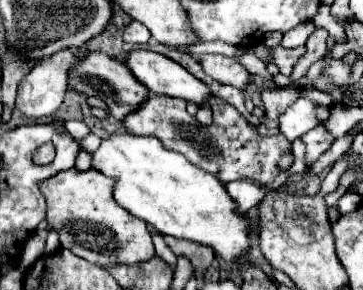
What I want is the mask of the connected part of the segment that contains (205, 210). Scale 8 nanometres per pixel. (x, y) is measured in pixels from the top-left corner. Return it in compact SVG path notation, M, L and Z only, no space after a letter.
M108 134L102 138L100 148L92 154L92 168L112 176L114 182L114 198L116 202L132 212L134 216L142 218L144 222L158 228L162 234L174 238L194 240L198 244L210 246L218 252L226 262L236 262L240 256L246 254L250 248L248 242L248 220L246 216L236 214L236 204L228 196L222 182L200 168L194 168L180 152L168 150L156 136L134 136L134 134Z

